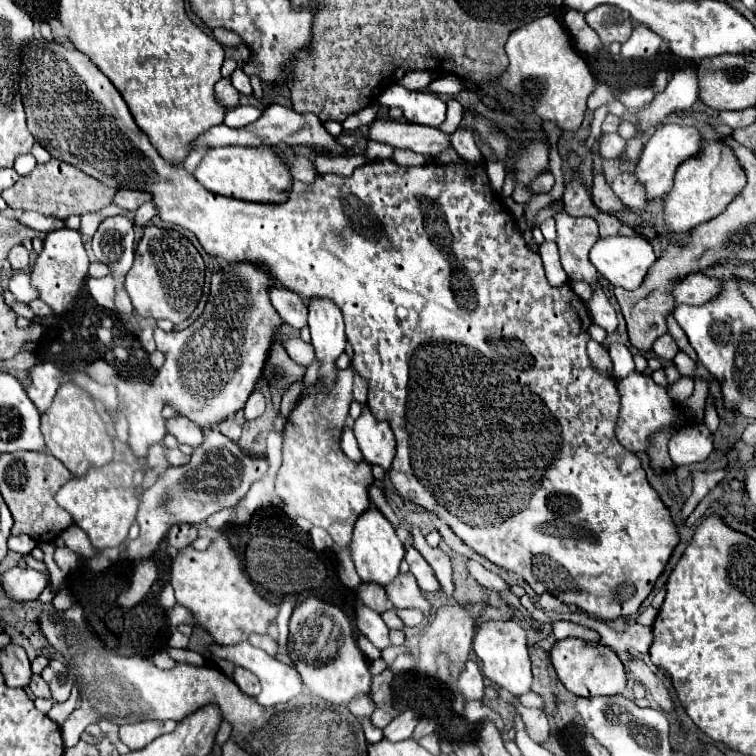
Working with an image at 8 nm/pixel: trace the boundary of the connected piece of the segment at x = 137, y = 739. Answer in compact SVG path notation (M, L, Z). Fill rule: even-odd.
M138 721L120 727L120 741L130 749L142 749L152 739L176 729L176 721Z

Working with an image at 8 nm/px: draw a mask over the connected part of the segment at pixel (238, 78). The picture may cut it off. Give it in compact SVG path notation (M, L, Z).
M236 69L232 73L232 85L242 93L242 95L252 95L252 85L250 85L250 77L242 71L242 69Z

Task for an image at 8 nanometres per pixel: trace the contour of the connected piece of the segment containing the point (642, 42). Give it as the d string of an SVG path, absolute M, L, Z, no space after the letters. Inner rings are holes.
M636 25L632 37L622 45L622 59L640 59L654 57L660 51L662 39L648 27Z

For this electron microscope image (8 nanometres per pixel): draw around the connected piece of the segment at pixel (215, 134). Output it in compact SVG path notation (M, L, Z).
M270 105L268 109L264 109L264 113L260 115L258 121L240 127L240 129L230 129L226 125L216 125L212 127L208 133L200 135L198 141L194 143L192 149L200 147L200 145L208 145L208 147L218 147L218 145L242 145L242 147L274 147L274 145L308 145L308 147L322 147L326 151L332 151L334 155L342 155L344 149L334 141L334 137L324 129L322 121L314 115L314 113L296 113L290 107L282 107L282 105Z

